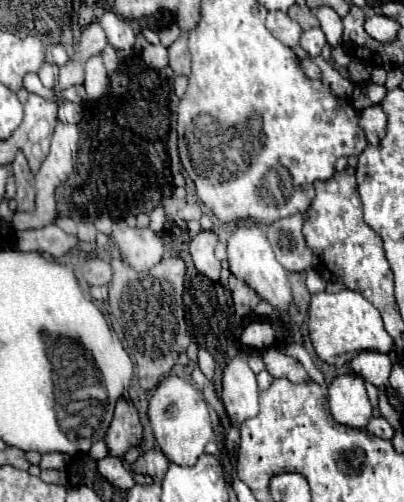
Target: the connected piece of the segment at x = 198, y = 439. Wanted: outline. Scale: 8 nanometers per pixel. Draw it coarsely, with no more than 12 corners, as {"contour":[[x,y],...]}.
{"contour":[[169,375],[149,399],[155,441],[191,467],[213,439],[201,391]]}

